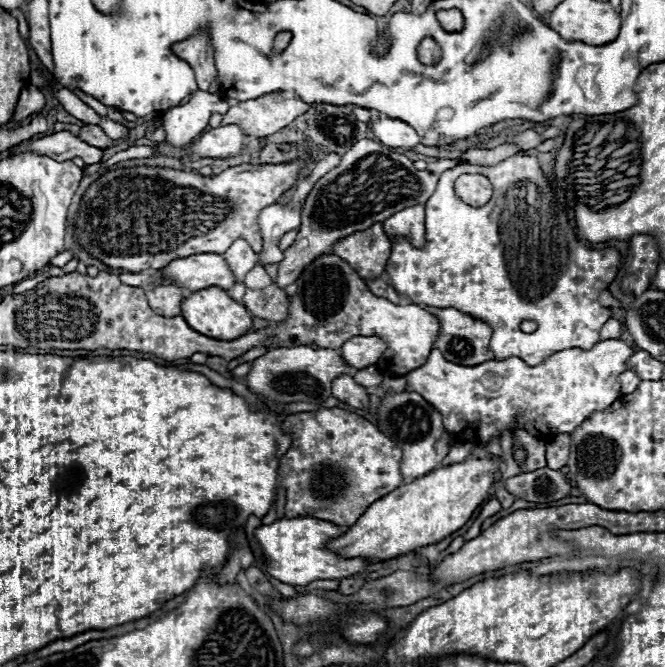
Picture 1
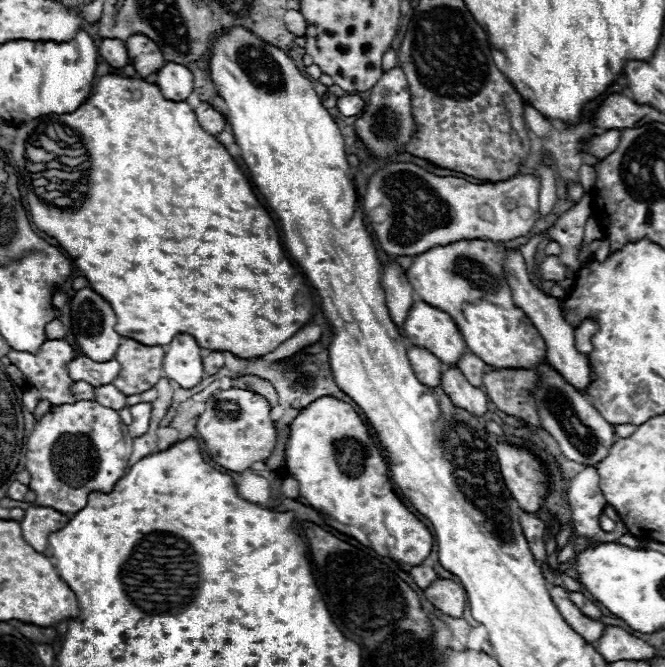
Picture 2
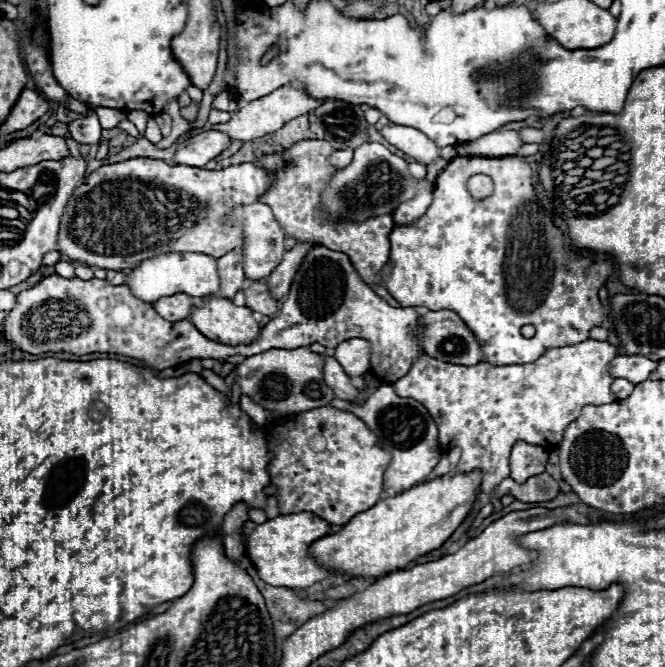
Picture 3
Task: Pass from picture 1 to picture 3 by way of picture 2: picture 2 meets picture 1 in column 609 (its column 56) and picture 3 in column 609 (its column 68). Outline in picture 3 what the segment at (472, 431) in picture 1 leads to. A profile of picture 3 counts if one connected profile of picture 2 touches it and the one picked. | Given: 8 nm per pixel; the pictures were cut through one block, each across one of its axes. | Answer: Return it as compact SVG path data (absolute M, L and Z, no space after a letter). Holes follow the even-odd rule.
M584 340L578 344L568 344L562 348L548 348L536 362L532 364L512 364L512 366L490 366L488 362L480 362L476 366L458 366L446 364L426 354L418 356L412 364L410 372L396 382L392 382L396 394L400 398L412 398L426 406L430 416L438 426L438 442L442 450L460 448L462 458L456 466L458 474L468 472L482 472L480 492L490 494L504 476L510 476L508 458L510 450L518 440L524 440L534 446L556 446L562 436L564 428L580 416L580 408L586 404L610 404L616 400L610 392L610 384L614 378L608 374L608 364L612 358L620 354L620 348L612 346L610 342L598 340Z

